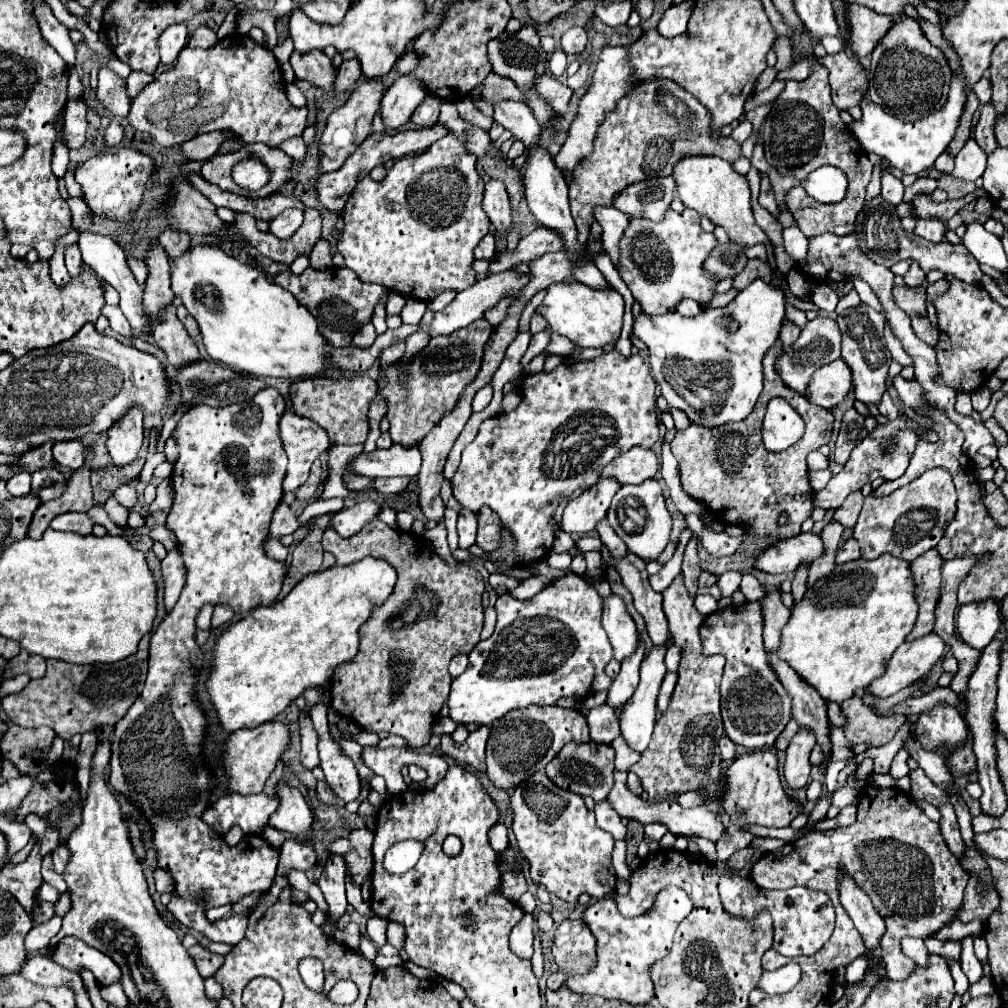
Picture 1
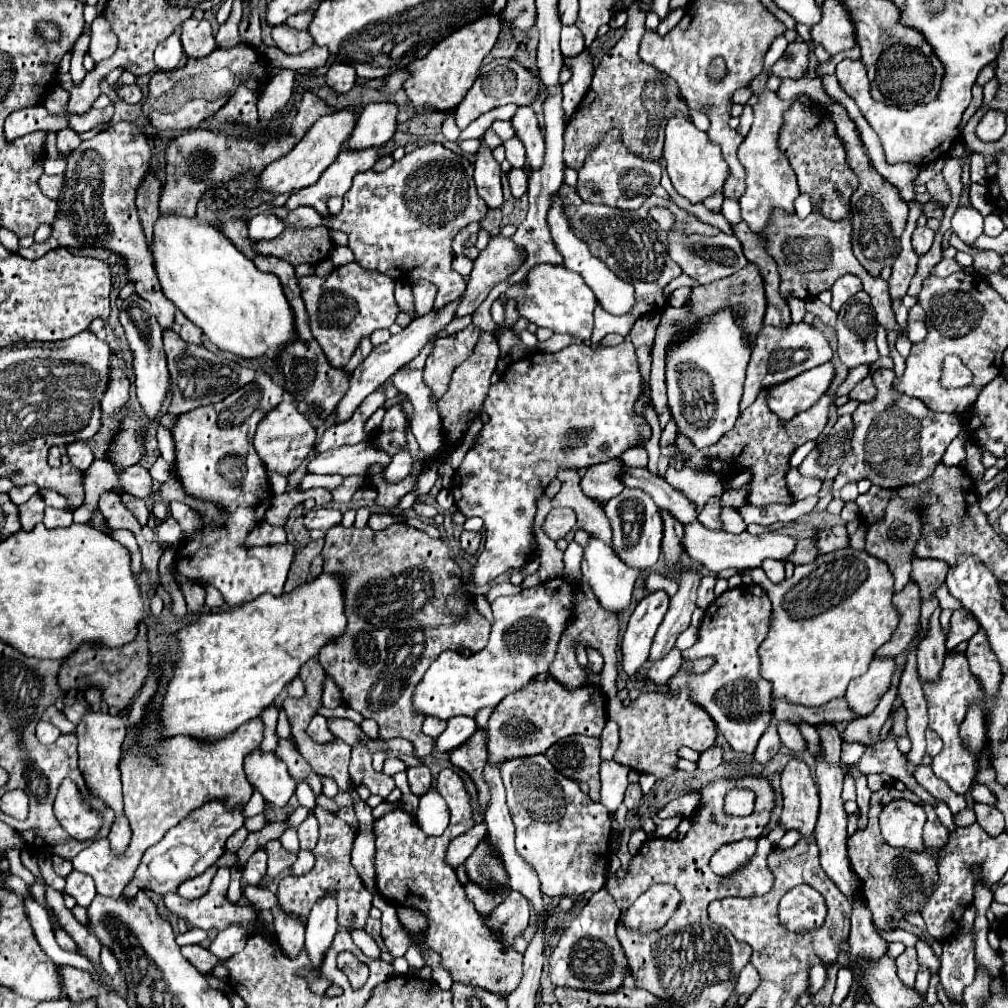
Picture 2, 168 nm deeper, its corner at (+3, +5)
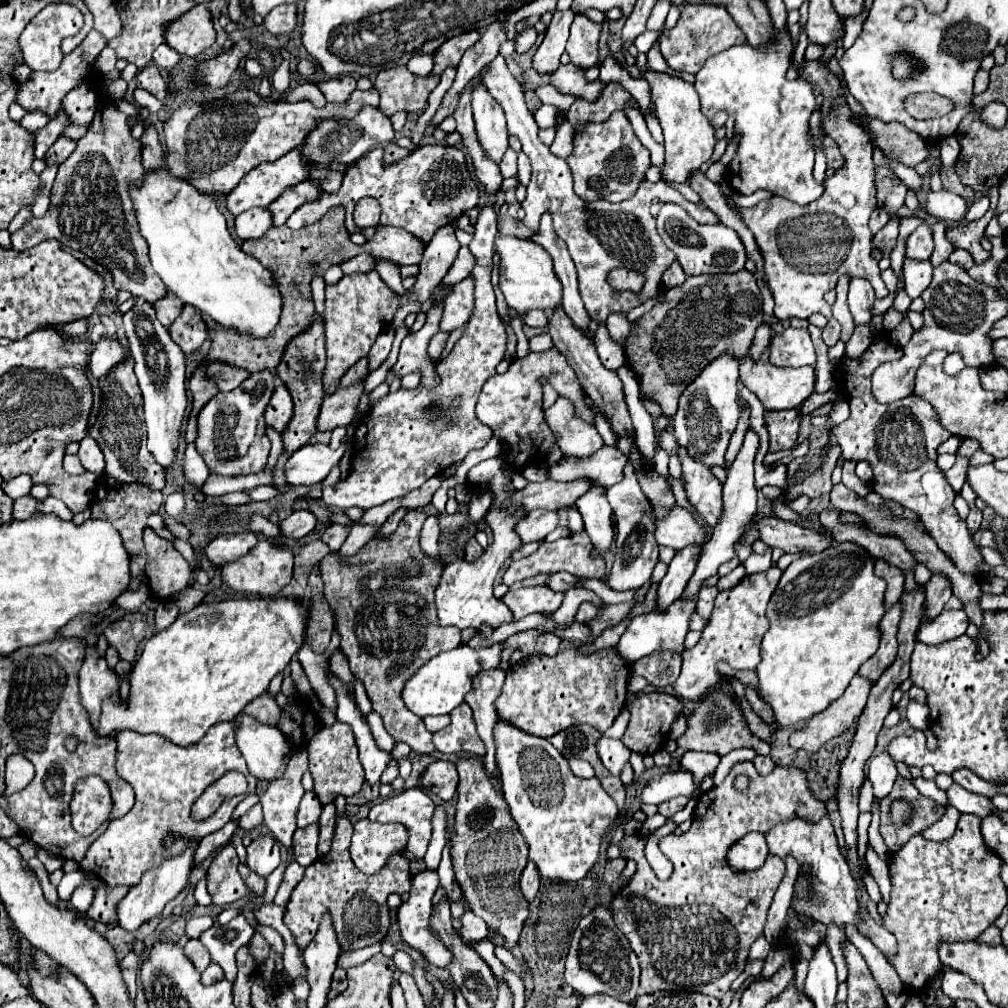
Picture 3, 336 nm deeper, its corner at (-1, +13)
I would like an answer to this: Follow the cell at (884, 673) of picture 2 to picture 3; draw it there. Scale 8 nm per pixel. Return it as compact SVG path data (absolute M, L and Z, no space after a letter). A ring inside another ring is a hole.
M855 675L841 699L831 703L827 711L821 711L819 715L811 717L803 729L791 733L789 745L793 749L803 749L805 753L817 753L829 739L841 735L859 719L867 705L869 691L871 683Z

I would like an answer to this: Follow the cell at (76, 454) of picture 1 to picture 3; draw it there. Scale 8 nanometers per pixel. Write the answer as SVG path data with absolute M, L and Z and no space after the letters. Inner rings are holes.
M89 435L83 437L81 441L81 449L79 449L79 459L83 463L83 467L95 475L101 475L105 471L105 457L103 451L99 449L99 445L95 443L95 439L91 439Z

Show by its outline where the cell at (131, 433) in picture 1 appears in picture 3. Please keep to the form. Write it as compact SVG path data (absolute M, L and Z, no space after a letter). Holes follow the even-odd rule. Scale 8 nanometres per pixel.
M105 335L95 343L95 349L89 357L89 371L101 379L103 375L107 375L107 371L111 371L111 367L115 367L115 363L119 363L119 359L123 359L125 349L119 343L117 335Z

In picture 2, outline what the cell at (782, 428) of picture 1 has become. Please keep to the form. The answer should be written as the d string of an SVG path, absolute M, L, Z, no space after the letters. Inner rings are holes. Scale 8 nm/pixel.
M823 363L815 369L809 369L787 383L773 385L769 389L769 409L781 419L791 421L797 413L809 409L825 391L831 387L835 379L835 365Z

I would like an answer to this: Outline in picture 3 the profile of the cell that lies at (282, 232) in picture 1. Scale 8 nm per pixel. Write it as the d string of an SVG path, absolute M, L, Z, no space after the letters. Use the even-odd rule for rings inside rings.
M249 209L235 217L235 233L241 241L259 239L271 227L271 215L265 209Z

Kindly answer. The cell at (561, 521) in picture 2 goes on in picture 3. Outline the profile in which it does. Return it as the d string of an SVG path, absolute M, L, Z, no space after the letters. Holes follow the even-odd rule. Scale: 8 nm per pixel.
M531 511L531 515L527 515L515 525L515 531L521 543L543 541L557 527L557 523L559 517L553 511Z

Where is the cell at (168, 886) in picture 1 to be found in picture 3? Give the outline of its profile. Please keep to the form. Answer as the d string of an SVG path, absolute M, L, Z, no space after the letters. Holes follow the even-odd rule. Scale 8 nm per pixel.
M197 841L189 845L189 849L169 861L163 861L159 867L147 871L141 879L139 885L131 887L131 891L121 899L121 903L117 905L117 919L119 919L119 927L125 929L127 933L135 933L143 923L151 921L153 917L161 915L165 905L189 883L189 875L191 875L191 865L193 865L193 853L195 853Z

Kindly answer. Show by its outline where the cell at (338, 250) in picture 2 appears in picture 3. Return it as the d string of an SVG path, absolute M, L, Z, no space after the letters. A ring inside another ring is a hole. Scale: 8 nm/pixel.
M377 259L377 271L381 275L381 279L399 295L405 293L405 287L401 285L401 277L399 277L399 269L395 263L391 261L383 261L383 259Z

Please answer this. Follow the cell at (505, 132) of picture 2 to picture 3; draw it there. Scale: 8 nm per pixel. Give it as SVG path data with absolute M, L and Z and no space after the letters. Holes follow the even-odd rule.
M497 55L489 65L485 65L485 69L481 71L481 79L483 79L485 87L491 91L491 95L503 107L503 111L507 115L509 133L515 133L519 137L523 151L531 159L531 165L533 165L533 177L527 187L527 199L521 205L525 209L523 223L531 233L535 233L535 231L539 231L539 221L541 221L543 213L549 213L553 217L553 231L557 237L561 237L565 241L567 251L571 253L571 259L575 261L575 267L579 273L579 291L583 295L583 303L585 303L591 319L597 323L605 323L609 313L621 311L627 315L629 309L655 297L661 287L661 275L669 267L669 263L675 261L675 255L661 243L661 239L655 231L655 219L649 213L653 197L681 199L683 209L689 213L695 213L693 217L697 221L719 223L719 219L713 215L713 211L687 201L677 189L673 189L665 183L649 183L649 181L643 181L639 185L637 193L631 199L621 201L621 203L611 203L611 201L603 201L603 199L589 203L589 201L579 199L573 193L571 171L569 171L565 159L555 157L549 151L549 147L539 141L539 137L537 137L539 127L535 125L533 113L525 105L521 83L511 75L505 59L501 55ZM615 265L635 267L637 271L645 273L647 281L645 281L641 297L631 295L631 293L619 293L617 299L613 297L617 291L613 291L609 287L607 271L611 271Z

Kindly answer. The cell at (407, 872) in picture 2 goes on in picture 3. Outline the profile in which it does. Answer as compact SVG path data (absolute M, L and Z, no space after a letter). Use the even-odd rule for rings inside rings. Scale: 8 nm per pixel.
M361 819L355 823L351 841L351 859L363 873L379 871L389 855L403 853L407 847L407 831L401 823L373 823Z

